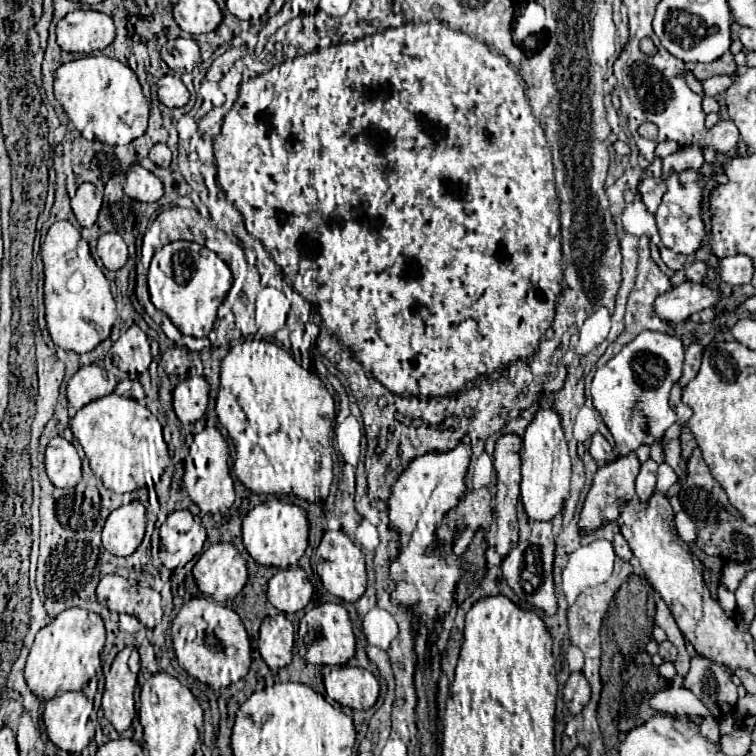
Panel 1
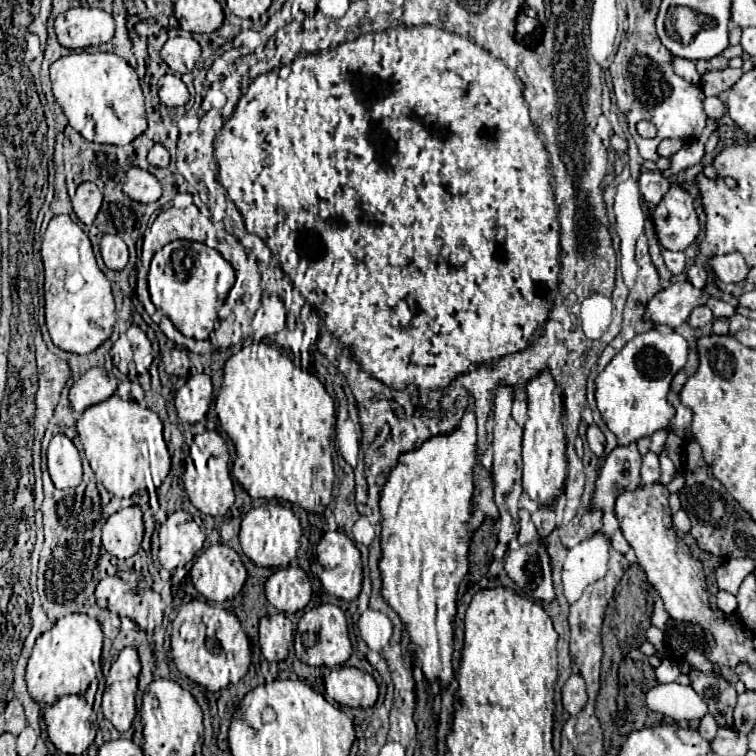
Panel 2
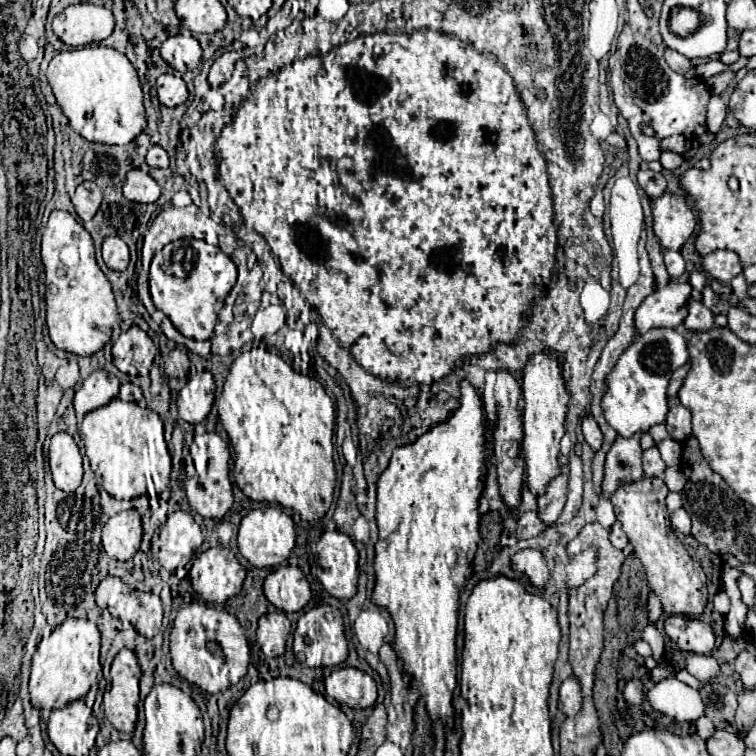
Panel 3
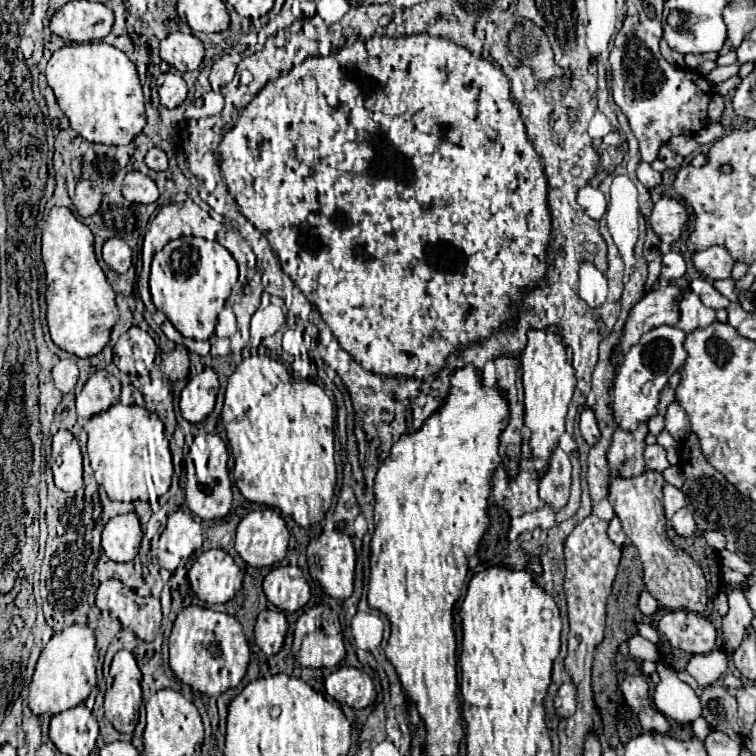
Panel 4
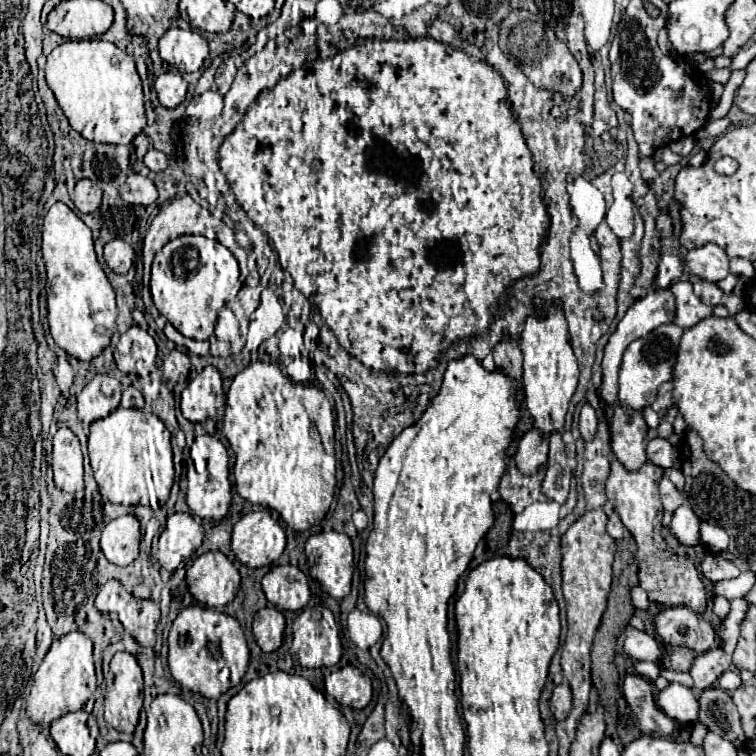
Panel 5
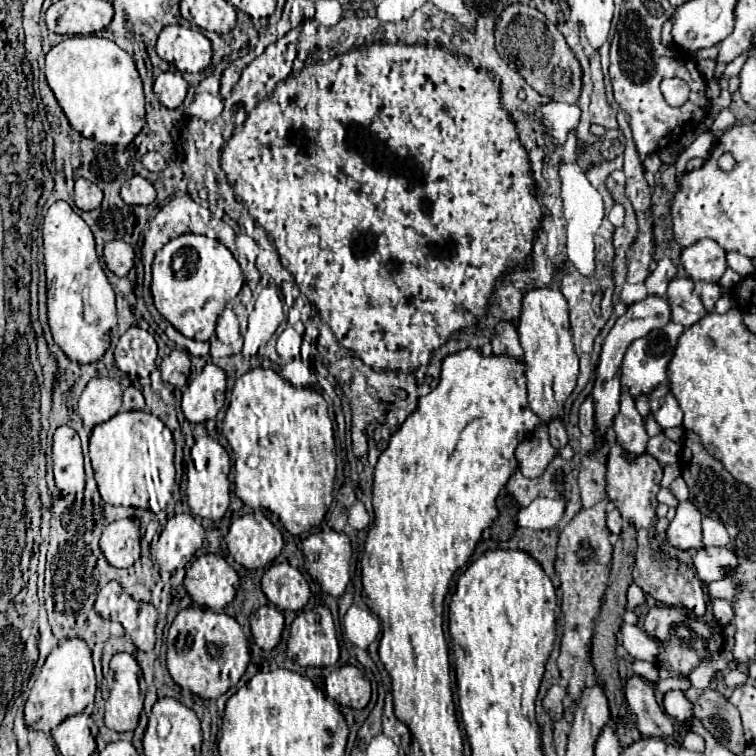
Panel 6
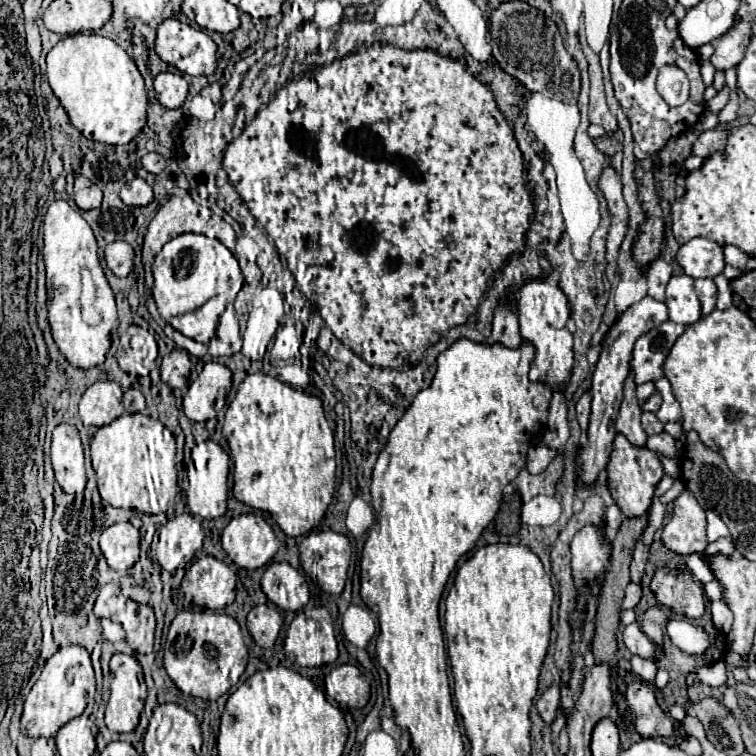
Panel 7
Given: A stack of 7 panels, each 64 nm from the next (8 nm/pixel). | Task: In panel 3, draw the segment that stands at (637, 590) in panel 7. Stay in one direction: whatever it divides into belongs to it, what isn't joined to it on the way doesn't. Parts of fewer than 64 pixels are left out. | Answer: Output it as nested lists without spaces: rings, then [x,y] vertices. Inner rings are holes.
[[[652,594],[650,596],[650,600],[648,600],[648,618],[656,624],[660,618],[662,618],[662,604],[660,604],[660,598],[656,596],[656,594]]]

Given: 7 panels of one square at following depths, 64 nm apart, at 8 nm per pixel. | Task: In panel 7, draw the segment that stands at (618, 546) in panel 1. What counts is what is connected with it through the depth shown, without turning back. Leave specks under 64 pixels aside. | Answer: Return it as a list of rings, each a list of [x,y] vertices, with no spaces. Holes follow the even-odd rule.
[[[614,504],[610,508],[606,508],[606,526],[610,526],[612,530],[618,530],[620,524],[624,520],[624,514],[620,512],[620,508]]]

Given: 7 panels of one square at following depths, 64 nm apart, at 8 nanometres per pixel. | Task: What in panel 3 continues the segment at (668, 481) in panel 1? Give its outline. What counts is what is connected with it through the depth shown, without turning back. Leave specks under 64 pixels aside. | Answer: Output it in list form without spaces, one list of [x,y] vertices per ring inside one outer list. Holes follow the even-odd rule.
[[[666,438],[664,442],[658,444],[658,450],[660,450],[660,456],[664,460],[666,466],[678,466],[680,464],[680,444],[672,438]]]

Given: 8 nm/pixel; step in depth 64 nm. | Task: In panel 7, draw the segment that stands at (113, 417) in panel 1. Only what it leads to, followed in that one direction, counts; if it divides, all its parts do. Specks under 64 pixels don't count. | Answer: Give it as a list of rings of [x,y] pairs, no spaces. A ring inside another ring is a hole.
[[[122,414],[114,422],[98,428],[90,442],[92,466],[96,470],[98,490],[103,502],[114,508],[134,508],[138,512],[162,514],[175,499],[179,486],[176,484],[176,442],[173,434],[162,426],[160,420],[144,414]]]

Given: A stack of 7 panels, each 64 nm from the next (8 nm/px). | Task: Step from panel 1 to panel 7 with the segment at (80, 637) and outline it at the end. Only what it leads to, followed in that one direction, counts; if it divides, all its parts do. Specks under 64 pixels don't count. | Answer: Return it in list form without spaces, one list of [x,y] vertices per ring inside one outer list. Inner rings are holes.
[[[78,644],[60,648],[56,654],[48,658],[40,678],[32,686],[30,694],[26,696],[24,712],[22,712],[22,732],[32,738],[54,736],[58,728],[62,728],[68,720],[84,712],[86,704],[94,700],[94,692],[96,692],[96,680],[94,680],[94,670],[88,650]]]

